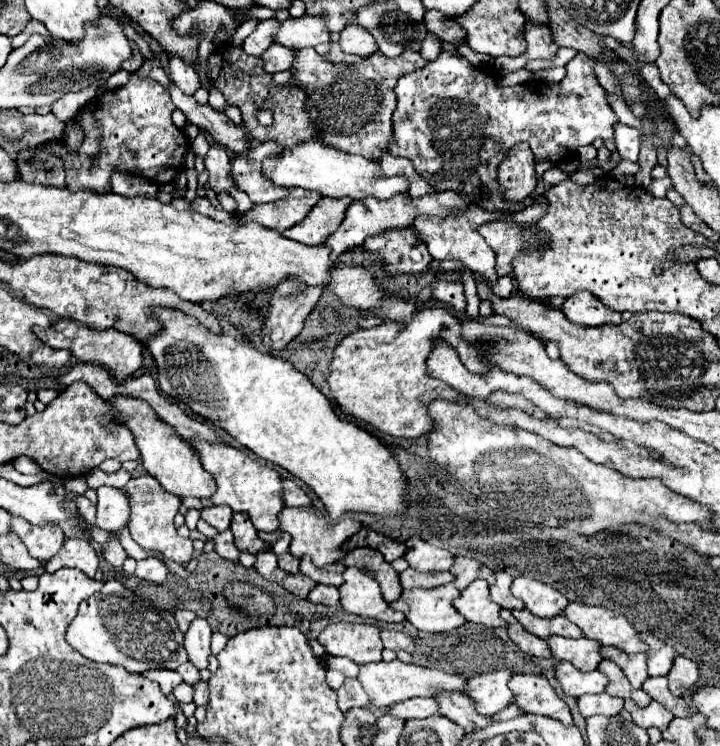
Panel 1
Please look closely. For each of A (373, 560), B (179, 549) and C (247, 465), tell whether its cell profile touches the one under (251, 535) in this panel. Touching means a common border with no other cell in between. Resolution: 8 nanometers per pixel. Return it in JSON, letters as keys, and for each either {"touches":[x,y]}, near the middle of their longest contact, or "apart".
{"A":"apart","B":"apart","C":{"touches":[249,518]}}

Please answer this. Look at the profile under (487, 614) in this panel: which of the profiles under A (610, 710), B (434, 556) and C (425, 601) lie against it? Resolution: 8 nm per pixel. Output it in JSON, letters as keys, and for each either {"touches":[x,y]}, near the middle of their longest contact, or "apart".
{"A":"apart","B":"apart","C":{"touches":[457,610]}}

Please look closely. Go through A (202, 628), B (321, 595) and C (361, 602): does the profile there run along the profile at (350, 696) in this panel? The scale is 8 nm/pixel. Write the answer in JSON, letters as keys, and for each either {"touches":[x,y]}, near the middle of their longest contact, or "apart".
{"A":"apart","B":"apart","C":"apart"}

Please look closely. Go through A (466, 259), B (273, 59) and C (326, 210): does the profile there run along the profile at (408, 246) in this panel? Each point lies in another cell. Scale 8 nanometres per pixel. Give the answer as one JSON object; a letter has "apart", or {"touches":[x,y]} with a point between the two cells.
{"A":{"touches":[423,241]},"B":"apart","C":"apart"}

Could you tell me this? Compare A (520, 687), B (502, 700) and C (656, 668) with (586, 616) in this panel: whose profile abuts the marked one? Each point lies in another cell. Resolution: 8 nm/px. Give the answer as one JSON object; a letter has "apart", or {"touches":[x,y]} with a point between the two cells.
{"A":"apart","B":"apart","C":{"touches":[643,641]}}

